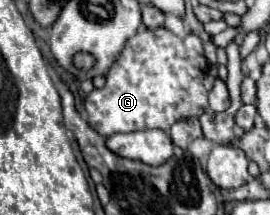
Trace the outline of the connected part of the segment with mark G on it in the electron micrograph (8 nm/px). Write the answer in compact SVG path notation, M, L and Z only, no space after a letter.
M140 28L112 64L106 86L88 94L84 104L88 124L98 134L112 136L144 128L168 132L178 120L198 118L208 110L208 90L202 86L206 68L204 48L198 36L188 34L186 38L178 38L164 28Z

